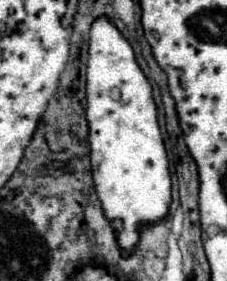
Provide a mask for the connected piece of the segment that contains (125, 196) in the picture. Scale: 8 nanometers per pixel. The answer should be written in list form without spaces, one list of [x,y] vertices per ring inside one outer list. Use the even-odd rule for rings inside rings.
[[[99,16],[91,24],[87,120],[97,196],[105,208],[107,220],[117,226],[117,240],[123,256],[127,256],[139,240],[139,226],[165,218],[171,202],[171,174],[151,84],[139,68],[131,44],[107,16]]]

